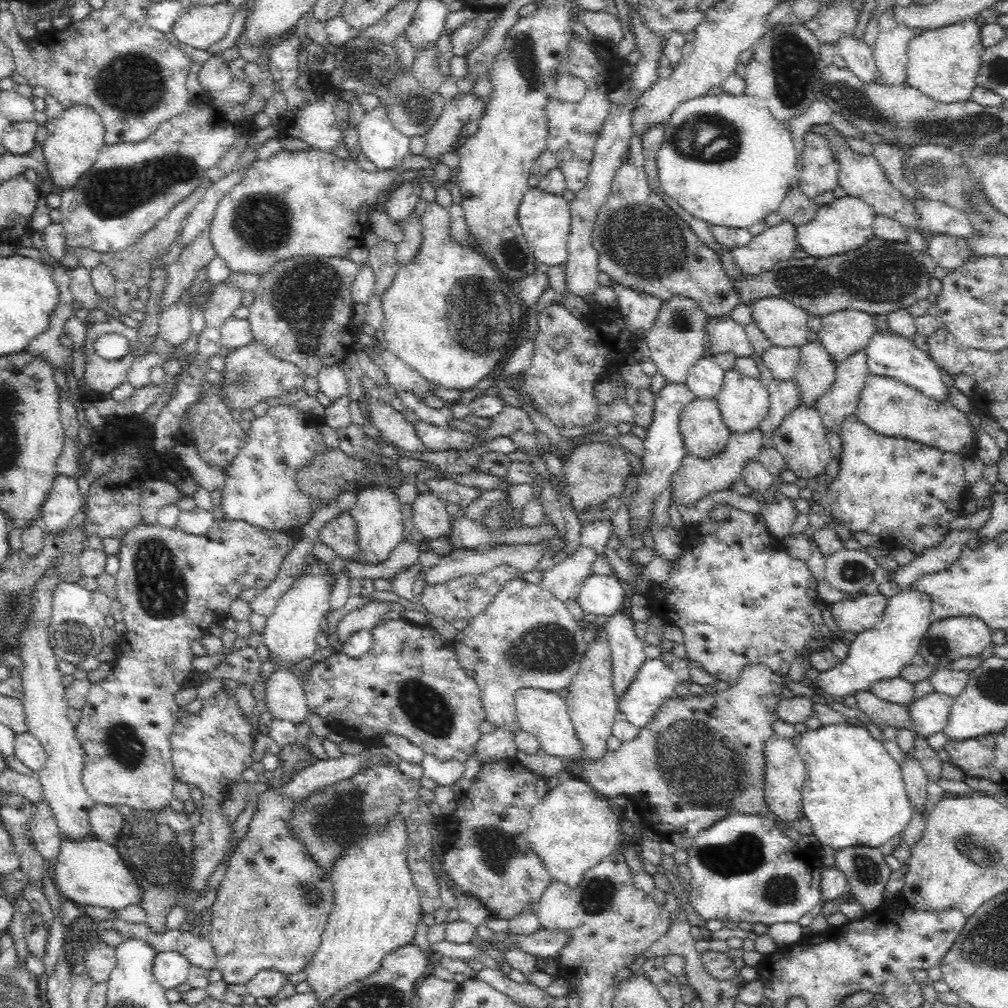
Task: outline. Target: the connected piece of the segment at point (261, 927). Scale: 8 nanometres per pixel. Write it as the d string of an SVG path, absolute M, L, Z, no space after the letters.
M268 786L256 800L247 833L239 840L229 858L226 874L220 881L210 909L212 949L217 957L215 968L222 972L227 985L247 983L262 970L274 970L288 977L302 972L317 954L322 934L334 900L333 882L329 872L318 864L308 845L292 827L298 802L290 793Z

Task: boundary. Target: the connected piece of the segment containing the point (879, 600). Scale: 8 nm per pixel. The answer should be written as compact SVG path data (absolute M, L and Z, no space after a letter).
M861 593L854 598L830 605L832 616L843 631L864 632L878 624L889 606L889 598L882 594L866 595Z

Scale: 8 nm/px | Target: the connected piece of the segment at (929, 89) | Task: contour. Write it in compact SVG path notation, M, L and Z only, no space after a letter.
M975 17L924 30L908 46L906 82L944 103L972 99L972 92L977 86L976 78L987 50L981 32L982 24Z

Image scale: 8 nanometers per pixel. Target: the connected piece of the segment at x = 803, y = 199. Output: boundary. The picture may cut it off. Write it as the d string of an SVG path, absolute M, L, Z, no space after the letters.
M796 181L780 203L780 206L774 212L771 212L764 221L768 227L782 221L800 226L810 222L818 208L818 205L814 203L814 199L806 196L806 193L800 189Z

